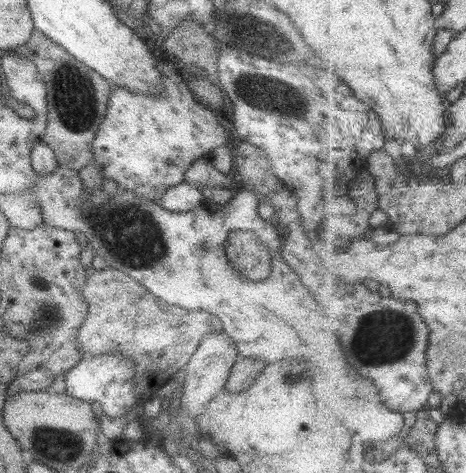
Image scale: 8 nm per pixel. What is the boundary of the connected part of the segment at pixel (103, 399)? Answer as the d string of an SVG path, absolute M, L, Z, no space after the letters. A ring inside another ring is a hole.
M105 353L97 356L86 356L73 366L65 375L64 391L67 396L96 404L107 418L121 418L125 416L133 406L139 406L140 393L135 395L133 389L134 370L132 362L119 354Z

